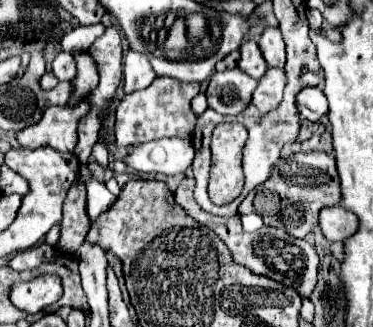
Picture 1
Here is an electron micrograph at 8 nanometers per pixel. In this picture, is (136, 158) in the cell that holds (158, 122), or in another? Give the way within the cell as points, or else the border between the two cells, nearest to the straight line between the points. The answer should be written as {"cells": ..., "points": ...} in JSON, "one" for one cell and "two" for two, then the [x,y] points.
{"cells":"two","points":[[133,146],[163,138],[177,137],[180,139],[191,140]]}

